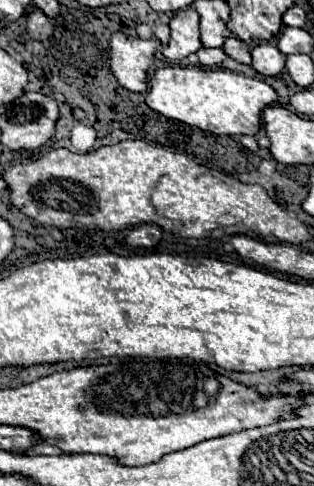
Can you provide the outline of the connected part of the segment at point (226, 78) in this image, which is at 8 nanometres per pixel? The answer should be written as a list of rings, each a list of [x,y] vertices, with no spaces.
[[[162,67],[150,79],[146,105],[156,113],[216,135],[256,135],[260,113],[276,103],[276,91],[260,81],[228,69],[200,67]]]

